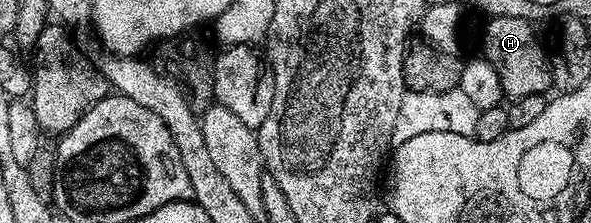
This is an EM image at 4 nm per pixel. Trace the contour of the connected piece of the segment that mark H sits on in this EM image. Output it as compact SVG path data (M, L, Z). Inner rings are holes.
M491 16L483 26L482 57L496 70L504 95L514 100L521 96L547 94L553 86L553 62L543 51L530 21L513 16Z

